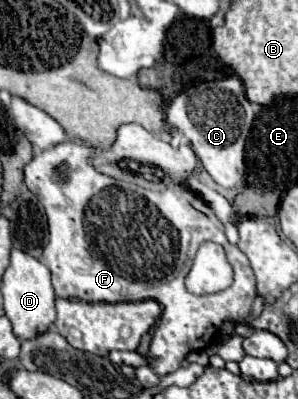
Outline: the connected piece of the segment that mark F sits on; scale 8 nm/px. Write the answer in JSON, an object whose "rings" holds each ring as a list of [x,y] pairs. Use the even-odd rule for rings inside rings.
{"rings":[[[63,142],[63,144],[57,144],[55,148],[47,148],[39,154],[33,156],[33,160],[27,164],[25,168],[25,184],[27,188],[37,196],[37,200],[43,204],[45,208],[45,214],[47,214],[47,224],[49,224],[49,242],[47,246],[43,248],[43,254],[39,256],[39,262],[45,264],[49,270],[51,270],[51,276],[53,276],[53,288],[55,288],[55,294],[59,298],[79,298],[79,300],[85,300],[85,302],[135,302],[135,300],[157,300],[163,308],[163,314],[157,322],[157,328],[153,332],[153,340],[151,340],[151,346],[147,350],[147,354],[143,354],[145,358],[149,358],[149,368],[153,368],[153,372],[157,376],[165,376],[165,374],[171,374],[175,372],[181,362],[185,360],[185,356],[189,352],[197,352],[197,350],[207,350],[213,342],[213,336],[215,332],[225,324],[225,322],[231,322],[231,324],[243,324],[249,314],[251,314],[251,304],[253,304],[253,298],[255,298],[255,276],[253,276],[253,270],[249,266],[249,260],[247,256],[243,256],[243,252],[239,252],[239,248],[235,248],[233,244],[229,244],[227,236],[225,236],[225,224],[215,216],[215,212],[201,200],[201,196],[197,196],[195,192],[191,192],[189,188],[185,186],[171,186],[171,188],[165,188],[163,192],[151,192],[151,190],[143,190],[135,184],[127,184],[127,182],[119,182],[119,180],[111,180],[109,176],[103,176],[99,172],[95,172],[95,168],[91,168],[89,164],[89,158],[93,156],[93,148],[85,146],[85,144],[79,144],[79,142]],[[203,242],[217,242],[225,248],[227,252],[227,258],[235,270],[235,284],[231,284],[227,290],[223,292],[217,292],[217,294],[203,294],[203,296],[195,296],[195,294],[189,294],[187,288],[185,288],[185,276],[191,268],[191,262],[195,258],[195,252],[199,248],[199,244]]]}

